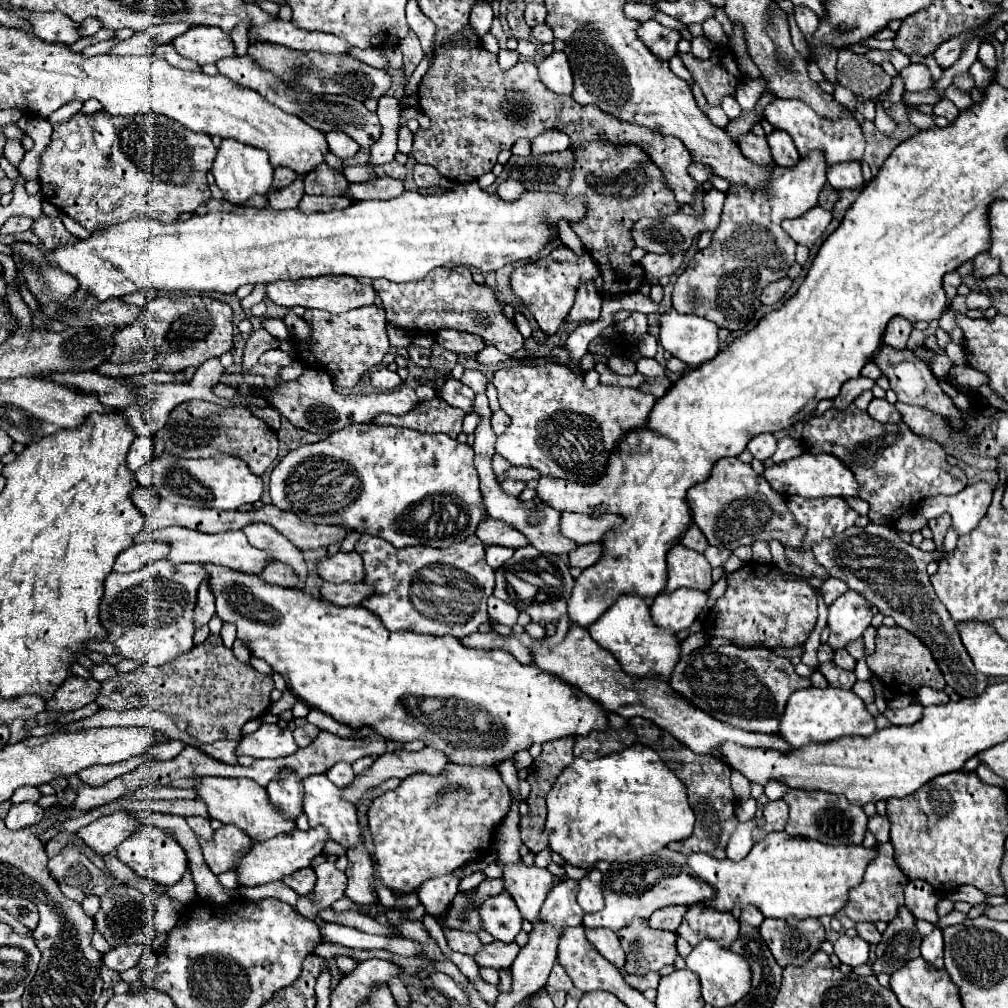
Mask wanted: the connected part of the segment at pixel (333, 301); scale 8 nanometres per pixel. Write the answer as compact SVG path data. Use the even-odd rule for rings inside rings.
M317 276L317 278L303 278L303 280L277 280L267 284L267 296L279 306L319 308L333 314L341 314L361 306L371 306L375 302L373 286L361 284L353 276Z

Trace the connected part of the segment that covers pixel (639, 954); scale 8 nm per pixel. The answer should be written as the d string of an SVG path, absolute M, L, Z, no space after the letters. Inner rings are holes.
M631 920L627 928L617 932L621 948L625 950L625 972L627 974L647 974L673 964L677 950L677 934L669 930L655 930L647 920Z

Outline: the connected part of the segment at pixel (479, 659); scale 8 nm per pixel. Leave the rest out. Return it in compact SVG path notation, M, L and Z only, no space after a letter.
M205 564L205 570L209 572L209 588L217 598L217 614L221 616L223 622L233 622L237 624L237 636L245 642L249 642L251 654L255 654L257 658L265 660L275 672L279 672L287 686L293 690L293 694L297 694L303 702L307 702L313 708L319 708L321 712L333 716L337 722L347 724L351 728L361 728L361 726L369 726L373 728L379 736L385 736L387 742L411 742L411 740L423 740L425 746L431 748L439 748L441 752L445 752L449 762L455 764L475 764L475 766L495 766L497 762L509 760L513 758L519 750L529 750L531 744L543 744L555 738L563 738L563 736L587 736L591 730L603 730L609 728L609 720L607 720L607 712L603 710L601 704L597 704L593 698L589 698L587 694L583 694L579 688L569 686L567 682L559 680L553 674L547 674L543 670L539 670L537 666L525 666L519 664L509 652L503 650L477 650L477 648L465 648L461 646L461 642L453 636L431 636L431 634L415 634L415 632L389 632L387 628L383 628L379 616L375 616L373 612L361 608L361 606L335 606L327 600L317 600L307 592L301 590L293 590L293 588L283 588L283 586L275 586L275 584L267 584L261 576L255 574L243 574L225 566L215 566L215 564Z

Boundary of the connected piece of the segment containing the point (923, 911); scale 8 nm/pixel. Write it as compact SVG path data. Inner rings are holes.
M911 880L905 888L905 906L907 910L919 918L935 924L939 920L936 904L941 896L936 890L923 880Z

